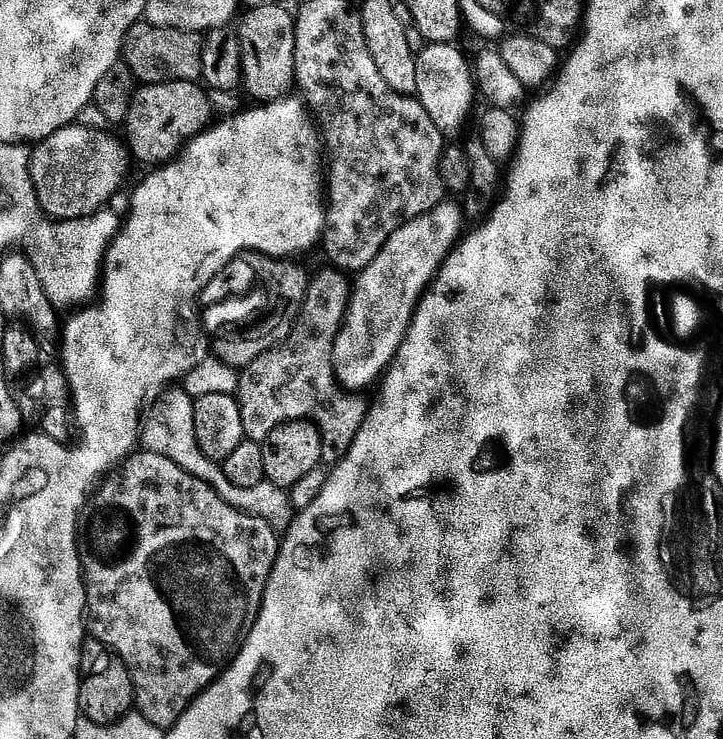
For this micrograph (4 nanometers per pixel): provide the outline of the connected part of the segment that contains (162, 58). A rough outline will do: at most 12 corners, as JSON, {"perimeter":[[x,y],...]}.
{"perimeter":[[147,22],[123,33],[141,85],[197,83],[204,36]]}

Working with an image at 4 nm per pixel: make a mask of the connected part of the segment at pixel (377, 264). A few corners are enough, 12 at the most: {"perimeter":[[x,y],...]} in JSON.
{"perimeter":[[442,203],[355,277],[338,379],[392,367],[466,219]]}

